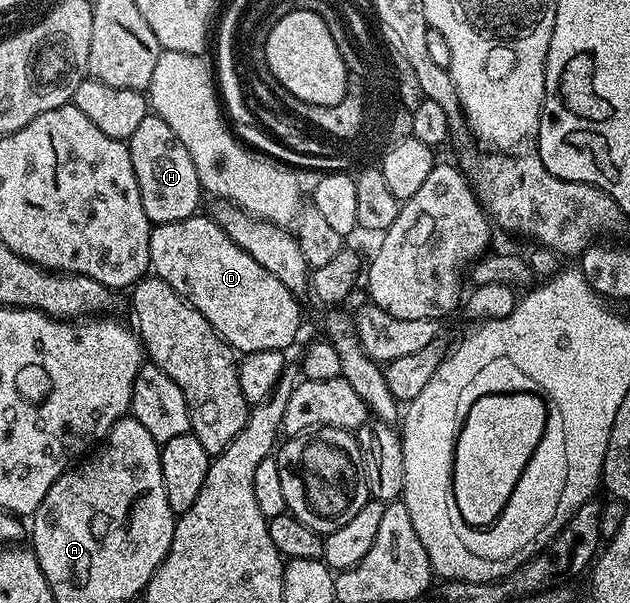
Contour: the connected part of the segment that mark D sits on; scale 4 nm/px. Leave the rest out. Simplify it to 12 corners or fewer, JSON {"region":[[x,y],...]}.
{"region":[[208,214],[158,224],[151,271],[237,353],[288,350],[300,304]]}

